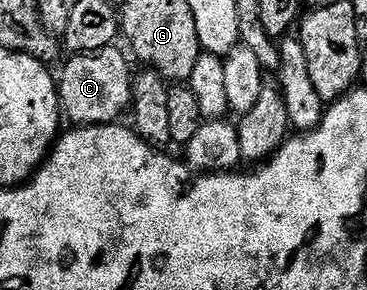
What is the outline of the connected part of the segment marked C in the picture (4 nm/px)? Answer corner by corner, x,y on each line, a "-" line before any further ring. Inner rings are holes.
106,45
101,51
92,53
76,53
70,58
71,62
63,69
63,74
58,74
59,104
64,118
71,120
75,127
85,125
109,125
120,120
122,113
128,112
131,103
131,82
133,80
133,68
127,62
128,54
122,53
115,45

